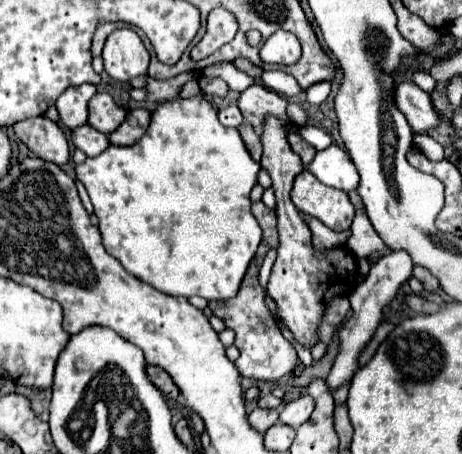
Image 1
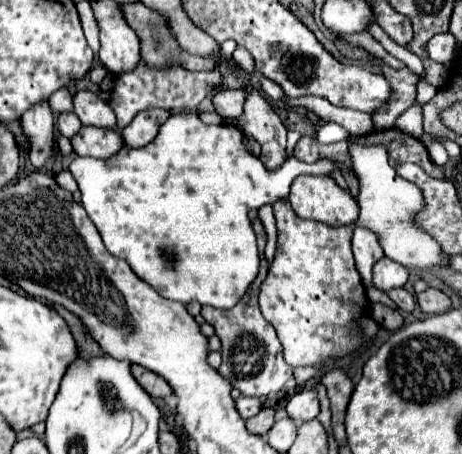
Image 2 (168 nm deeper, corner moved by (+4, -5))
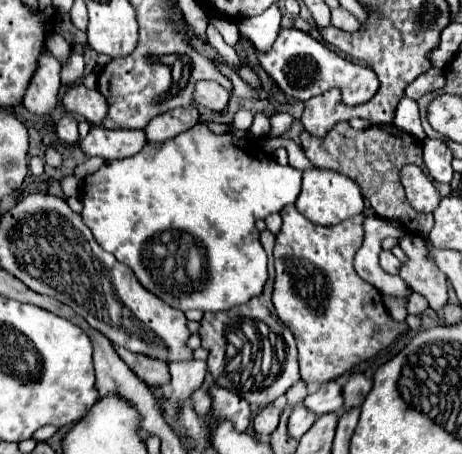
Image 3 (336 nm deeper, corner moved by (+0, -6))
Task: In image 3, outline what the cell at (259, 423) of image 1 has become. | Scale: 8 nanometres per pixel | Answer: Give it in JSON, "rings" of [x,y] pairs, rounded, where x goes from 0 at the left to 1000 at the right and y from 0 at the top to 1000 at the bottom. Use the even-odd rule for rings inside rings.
{"rings":[[[574,894],[552,921],[548,921],[548,943],[556,956],[587,956],[600,934],[604,934],[608,907],[595,894]]]}

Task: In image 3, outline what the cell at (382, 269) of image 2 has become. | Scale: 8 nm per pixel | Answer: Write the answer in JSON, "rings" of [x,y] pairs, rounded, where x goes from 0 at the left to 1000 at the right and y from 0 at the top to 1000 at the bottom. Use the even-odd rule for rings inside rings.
{"rings":[[[838,551],[825,555],[820,581],[825,581],[825,590],[829,590],[838,604],[864,604],[864,595],[868,595],[868,577],[864,577],[846,555],[838,555]]]}

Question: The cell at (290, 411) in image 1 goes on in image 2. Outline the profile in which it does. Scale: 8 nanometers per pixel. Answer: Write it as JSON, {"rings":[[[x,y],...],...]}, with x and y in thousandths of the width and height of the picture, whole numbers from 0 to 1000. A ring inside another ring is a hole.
{"rings":[[[656,857],[639,866],[621,892],[621,914],[643,932],[673,927],[690,914],[690,874],[682,857]]]}

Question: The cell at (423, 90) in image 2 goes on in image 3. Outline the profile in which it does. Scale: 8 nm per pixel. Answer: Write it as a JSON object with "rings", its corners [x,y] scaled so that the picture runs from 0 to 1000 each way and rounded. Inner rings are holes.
{"rings":[[[872,216],[859,233],[859,251],[855,251],[855,273],[868,286],[881,286],[885,295],[898,295],[907,308],[920,300],[916,282],[911,282],[907,229],[890,216]]]}

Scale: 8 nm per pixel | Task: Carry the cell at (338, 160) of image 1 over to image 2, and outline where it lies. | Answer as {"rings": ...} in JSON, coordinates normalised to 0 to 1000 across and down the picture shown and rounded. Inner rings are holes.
{"rings":[[[409,244],[374,249],[370,262],[357,267],[357,275],[348,280],[344,297],[314,324],[301,324],[301,328],[266,324],[249,346],[236,346],[232,355],[214,355],[201,346],[162,346],[158,359],[149,363],[149,377],[158,381],[158,390],[171,407],[171,421],[175,421],[175,452],[188,465],[193,482],[206,491],[232,553],[245,566],[275,575],[284,584],[284,593],[297,601],[297,610],[305,610],[314,623],[323,623],[348,654],[370,659],[370,663],[387,663],[396,672],[431,667],[431,672],[457,672],[470,681],[509,676],[513,663],[535,645],[535,637],[543,632],[543,623],[552,619],[552,610],[561,601],[561,553],[556,553],[543,487],[535,478],[539,460],[565,460],[569,452],[591,452],[600,438],[621,438],[626,412],[630,412],[634,394],[647,385],[712,385],[721,372],[725,372],[725,363],[712,350],[690,350],[682,359],[656,359],[639,346],[621,350],[604,372],[578,372],[561,346],[543,341],[530,328],[522,284],[513,284],[509,275],[444,275],[426,249],[409,249]]]}

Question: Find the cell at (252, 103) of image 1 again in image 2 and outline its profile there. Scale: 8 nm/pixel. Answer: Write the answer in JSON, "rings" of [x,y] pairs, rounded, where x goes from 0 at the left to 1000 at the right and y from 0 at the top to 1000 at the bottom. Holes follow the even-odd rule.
{"rings":[[[478,196],[478,200],[465,205],[465,214],[461,214],[465,244],[470,244],[483,262],[513,262],[513,258],[522,258],[522,249],[526,249],[526,222],[530,222],[526,196],[513,196],[513,200]]]}

